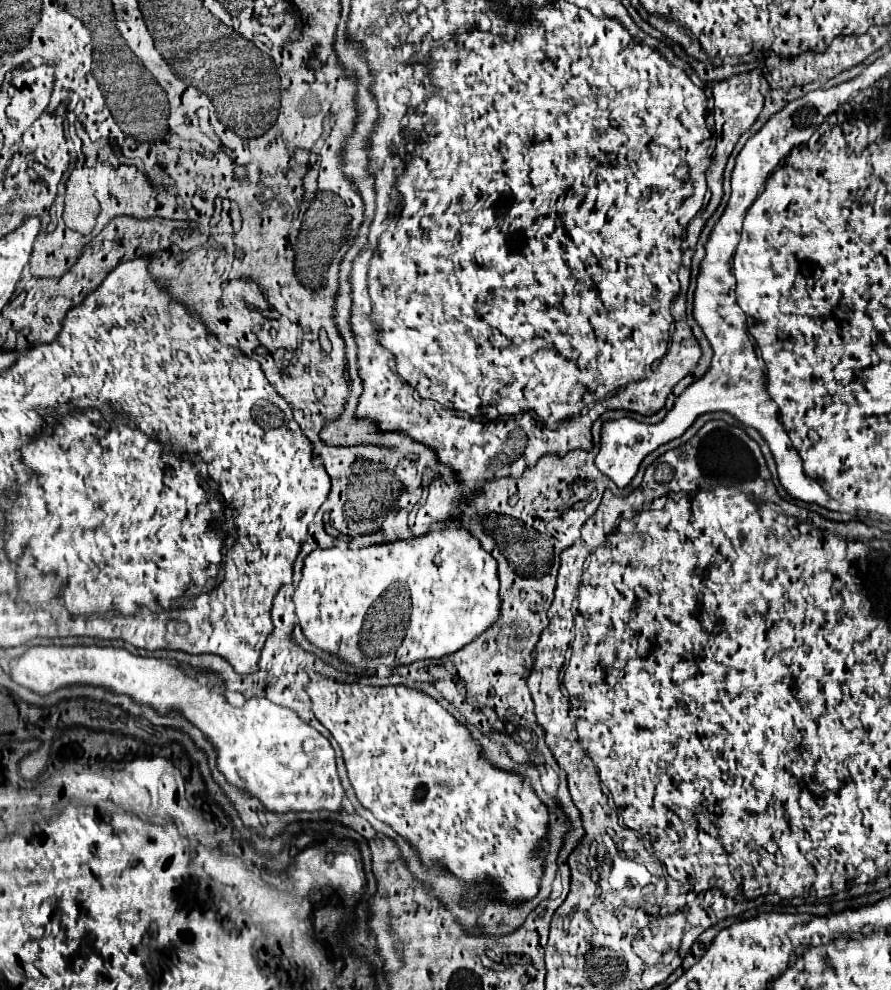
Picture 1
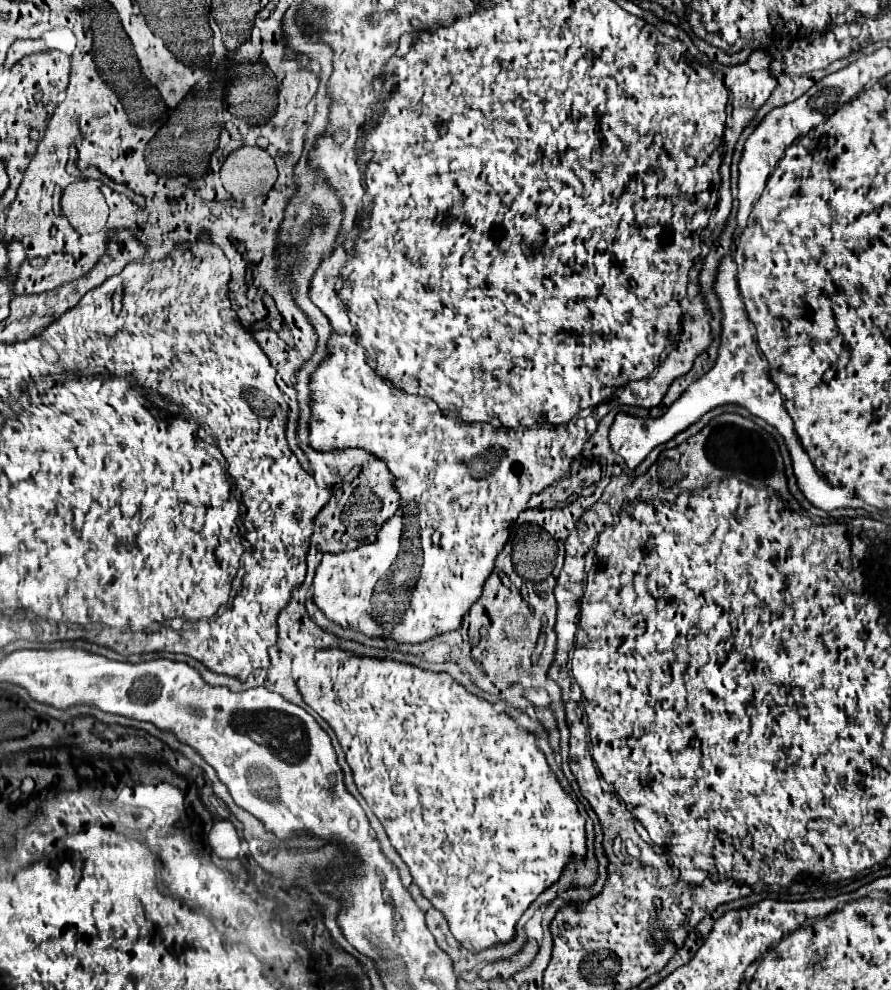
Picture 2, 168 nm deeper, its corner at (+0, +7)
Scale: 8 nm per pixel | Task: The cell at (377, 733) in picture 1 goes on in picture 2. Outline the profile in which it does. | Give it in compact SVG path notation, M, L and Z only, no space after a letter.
M325 648L325 650L305 650L295 656L295 668L293 678L297 684L299 694L303 696L305 704L309 704L335 732L347 764L351 766L353 780L373 814L383 824L391 846L397 850L397 854L407 864L413 882L421 888L421 894L447 918L449 930L455 936L455 940L467 948L469 952L481 952L485 948L491 948L495 944L505 944L515 938L515 926L517 920L523 916L523 912L535 902L535 898L551 888L563 874L565 866L573 860L585 860L587 854L587 840L585 840L585 820L579 816L575 802L571 796L563 790L559 780L555 778L553 770L549 768L545 754L537 746L537 736L529 732L523 726L517 726L513 718L509 718L503 710L499 712L493 704L489 704L485 698L471 694L465 686L455 682L447 672L431 672L423 670L405 662L397 662L391 658L379 660L369 656L359 656L353 652L345 652L339 648Z

